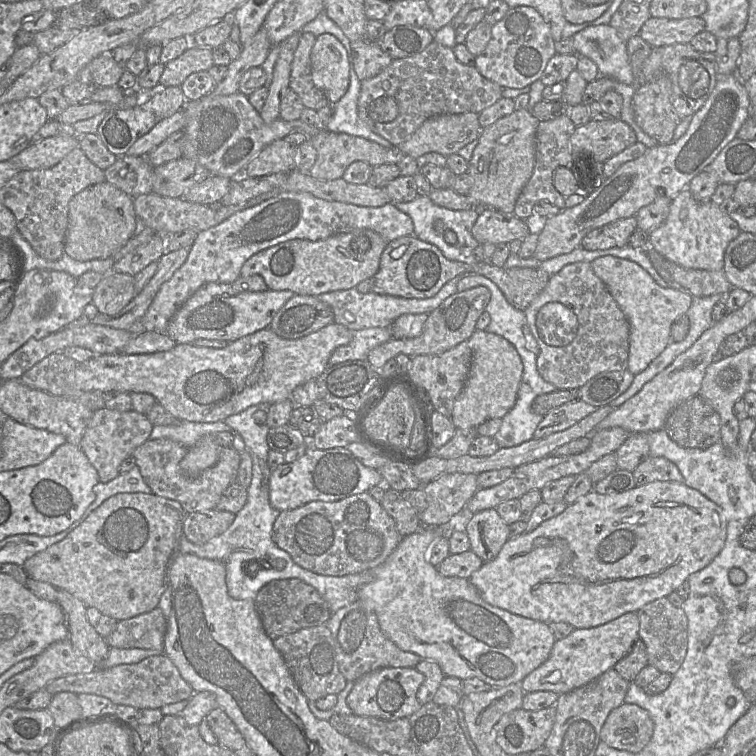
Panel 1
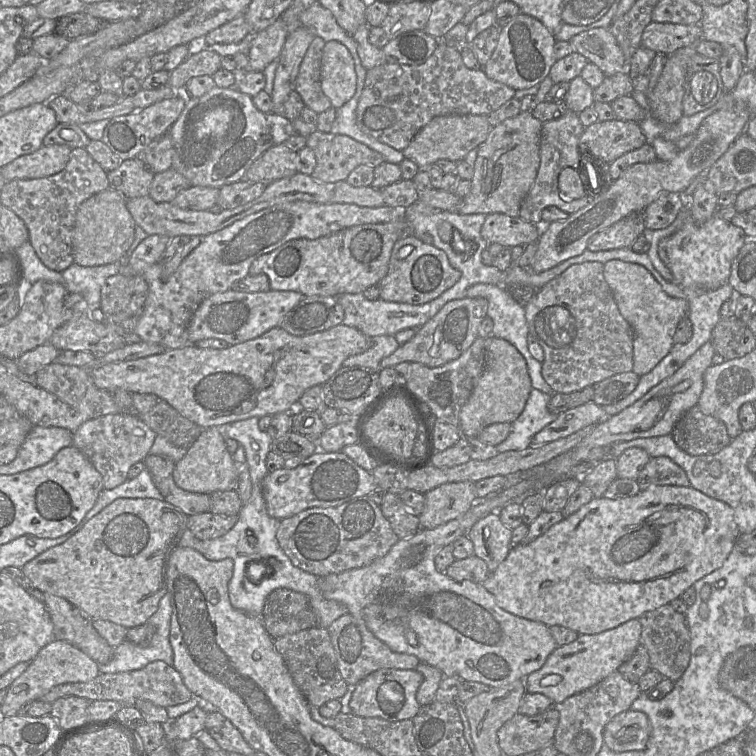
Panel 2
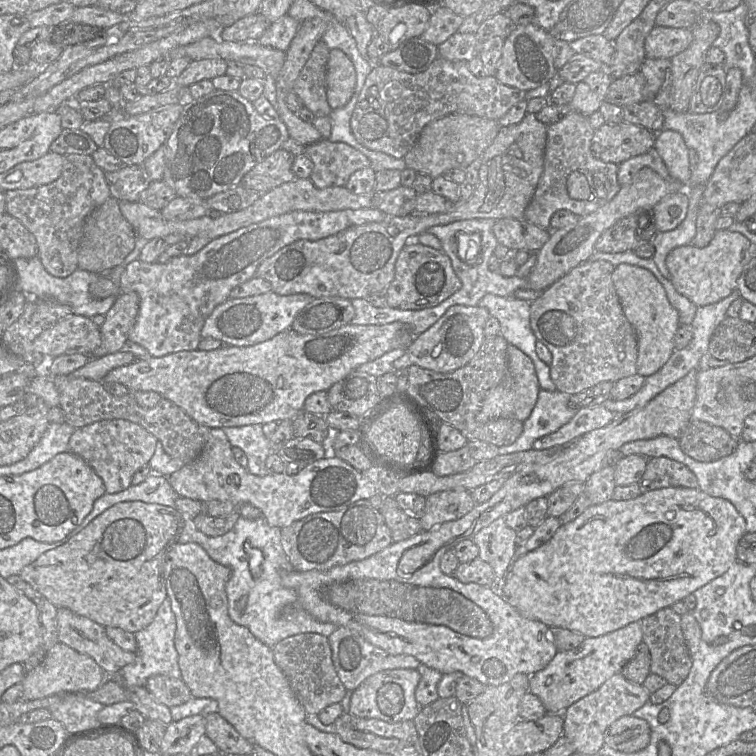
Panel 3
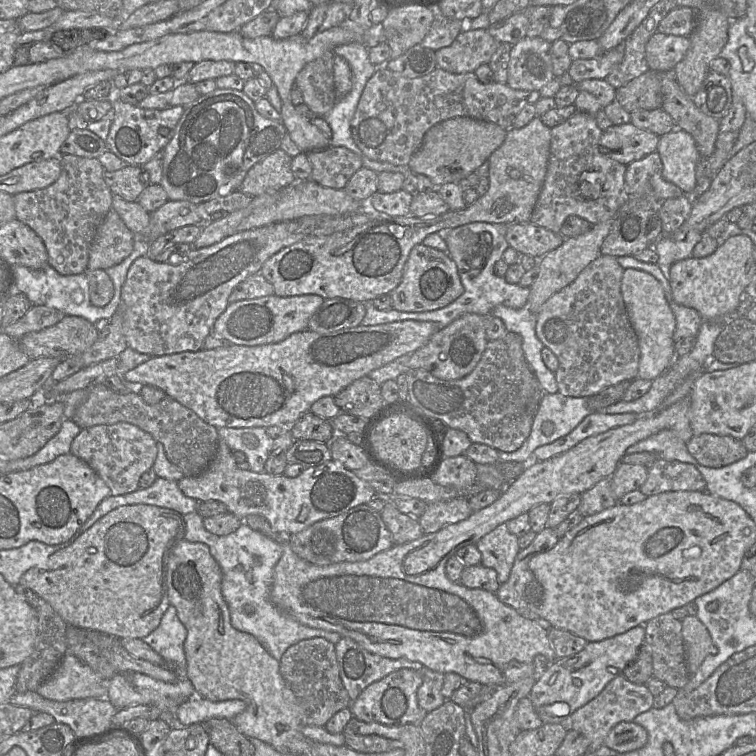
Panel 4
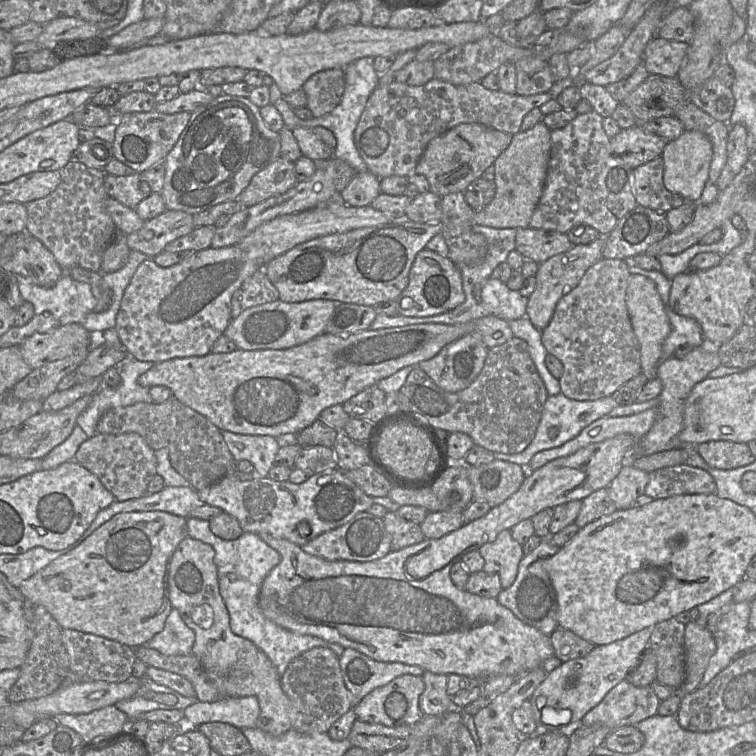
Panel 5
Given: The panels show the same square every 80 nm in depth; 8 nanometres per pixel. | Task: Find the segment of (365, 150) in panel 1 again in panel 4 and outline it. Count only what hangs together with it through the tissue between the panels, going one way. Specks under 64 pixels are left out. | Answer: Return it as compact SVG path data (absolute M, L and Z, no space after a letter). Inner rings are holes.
M330 145L307 154L312 165L310 179L328 188L345 188L353 174L363 167L361 157L342 146Z

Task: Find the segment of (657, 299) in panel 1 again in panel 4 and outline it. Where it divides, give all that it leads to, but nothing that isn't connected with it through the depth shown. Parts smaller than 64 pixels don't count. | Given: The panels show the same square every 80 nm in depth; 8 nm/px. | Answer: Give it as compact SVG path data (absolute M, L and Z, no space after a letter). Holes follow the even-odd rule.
M633 268L624 269L621 294L628 318L639 341L638 377L652 381L661 375L676 357L673 341L676 327L675 316L666 300L661 284L647 272Z

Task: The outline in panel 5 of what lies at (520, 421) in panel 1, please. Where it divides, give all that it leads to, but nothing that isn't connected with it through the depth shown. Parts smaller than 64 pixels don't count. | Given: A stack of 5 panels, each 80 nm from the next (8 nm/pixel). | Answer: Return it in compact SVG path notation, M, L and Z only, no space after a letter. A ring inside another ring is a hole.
M562 393L549 395L544 404L541 420L536 430L535 437L528 447L517 454L494 453L494 458L498 460L515 463L523 468L529 467L533 456L543 450L562 446L567 441L576 437L585 427L593 421L608 416L609 413L619 404L612 396L607 396L597 400L578 401L564 396Z

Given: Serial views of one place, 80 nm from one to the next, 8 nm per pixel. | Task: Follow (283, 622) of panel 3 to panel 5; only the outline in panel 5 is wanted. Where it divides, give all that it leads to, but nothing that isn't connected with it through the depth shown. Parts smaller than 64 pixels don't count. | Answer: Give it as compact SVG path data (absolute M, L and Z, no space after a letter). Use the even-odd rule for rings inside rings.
M187 517L186 524L188 537L209 544L215 551L214 562L218 572L219 593L228 610L232 632L257 646L270 659L280 677L292 660L314 647L326 647L338 657L341 656L345 649L342 645L294 633L273 623L262 613L258 605L258 595L264 579L281 560L276 550L253 533L243 532L239 538L228 541L212 533L209 521Z

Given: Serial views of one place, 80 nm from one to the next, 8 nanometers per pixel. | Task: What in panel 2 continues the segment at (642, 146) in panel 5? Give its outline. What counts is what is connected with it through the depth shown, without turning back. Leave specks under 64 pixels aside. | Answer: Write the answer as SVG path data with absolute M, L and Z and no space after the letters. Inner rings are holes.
M598 121L585 128L579 149L590 156L611 163L627 152L646 144L646 137L635 121Z

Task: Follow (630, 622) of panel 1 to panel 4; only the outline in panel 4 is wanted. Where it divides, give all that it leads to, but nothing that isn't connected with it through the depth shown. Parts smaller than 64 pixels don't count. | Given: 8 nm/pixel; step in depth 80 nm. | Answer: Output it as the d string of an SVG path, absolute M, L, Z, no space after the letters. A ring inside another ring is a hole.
M644 625L635 626L613 637L588 642L577 654L557 658L538 675L529 698L542 723L559 723L567 731L571 728L571 715L577 709L595 698L604 687L632 663L645 639Z

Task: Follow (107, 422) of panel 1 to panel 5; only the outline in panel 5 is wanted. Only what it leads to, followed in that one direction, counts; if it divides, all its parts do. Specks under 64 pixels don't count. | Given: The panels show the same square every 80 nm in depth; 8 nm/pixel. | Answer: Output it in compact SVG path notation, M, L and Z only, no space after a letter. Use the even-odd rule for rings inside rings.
M132 432L118 435L96 433L80 445L74 460L96 475L117 501L143 496L157 468L155 451L143 437Z

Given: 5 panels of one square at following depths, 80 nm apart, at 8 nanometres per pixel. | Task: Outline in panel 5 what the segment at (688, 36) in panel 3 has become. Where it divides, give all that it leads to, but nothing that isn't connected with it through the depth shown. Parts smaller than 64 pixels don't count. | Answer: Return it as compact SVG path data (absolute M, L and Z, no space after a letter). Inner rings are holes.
M654 37L645 48L643 64L649 75L676 78L688 48L687 43Z

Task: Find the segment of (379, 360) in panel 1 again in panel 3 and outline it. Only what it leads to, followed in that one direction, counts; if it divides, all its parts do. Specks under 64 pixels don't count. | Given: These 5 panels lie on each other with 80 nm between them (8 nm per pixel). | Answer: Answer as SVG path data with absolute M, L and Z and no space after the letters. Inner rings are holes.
M453 305L426 331L414 338L405 353L394 361L395 372L417 365L439 373L453 372L468 364L484 341L484 326L490 314L485 307Z

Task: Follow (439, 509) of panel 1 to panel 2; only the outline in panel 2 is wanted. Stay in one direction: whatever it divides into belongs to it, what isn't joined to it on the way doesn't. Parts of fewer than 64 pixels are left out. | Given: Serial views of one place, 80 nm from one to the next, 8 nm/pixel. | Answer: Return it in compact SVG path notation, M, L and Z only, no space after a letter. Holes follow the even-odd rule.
M470 481L442 484L424 495L420 529L432 529L459 518L476 502L475 483Z

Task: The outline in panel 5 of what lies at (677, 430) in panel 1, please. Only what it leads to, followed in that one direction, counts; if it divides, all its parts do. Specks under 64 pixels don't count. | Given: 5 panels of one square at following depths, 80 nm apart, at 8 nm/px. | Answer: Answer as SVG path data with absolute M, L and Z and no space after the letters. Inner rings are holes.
M708 441L698 444L695 449L710 467L716 469L735 469L749 465L755 460L747 443Z

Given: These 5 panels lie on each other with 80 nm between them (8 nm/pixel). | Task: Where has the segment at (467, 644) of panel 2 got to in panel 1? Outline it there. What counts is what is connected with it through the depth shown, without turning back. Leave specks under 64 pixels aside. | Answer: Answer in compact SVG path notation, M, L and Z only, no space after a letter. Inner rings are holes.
M421 527L401 538L395 550L383 563L376 566L375 578L363 585L357 597L374 611L382 632L400 649L413 652L421 659L436 662L446 676L461 680L478 678L493 687L520 683L549 657L556 638L550 626L529 619L485 602L467 578L445 577L425 559L429 545L440 536L449 538L448 527Z

